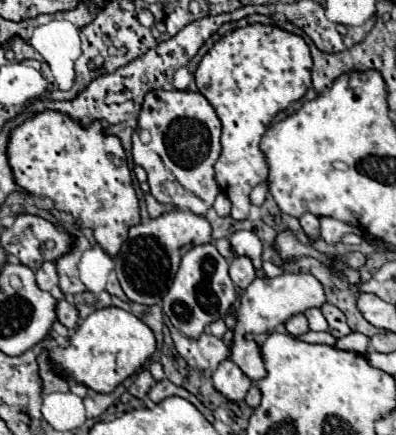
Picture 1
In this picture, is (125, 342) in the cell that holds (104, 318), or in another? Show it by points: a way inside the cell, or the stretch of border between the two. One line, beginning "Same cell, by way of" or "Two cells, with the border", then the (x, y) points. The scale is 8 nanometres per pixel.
Same cell, by way of (113, 333)

